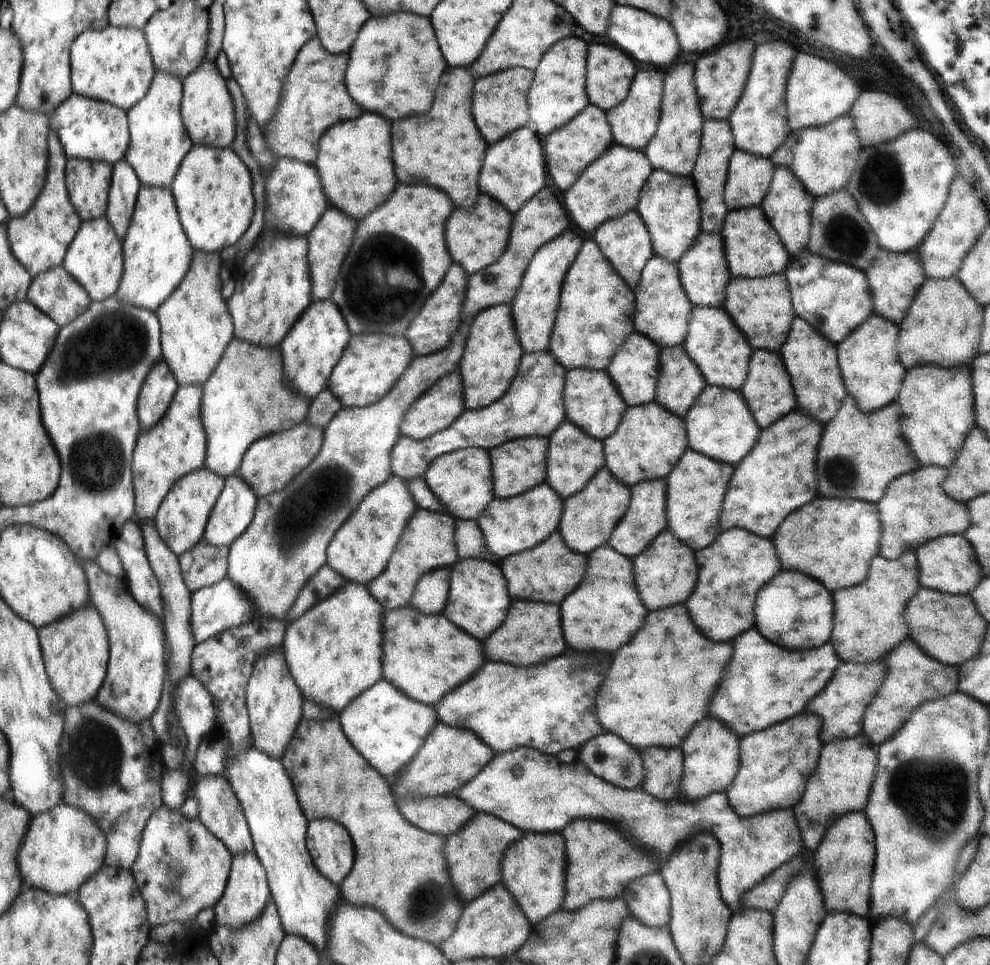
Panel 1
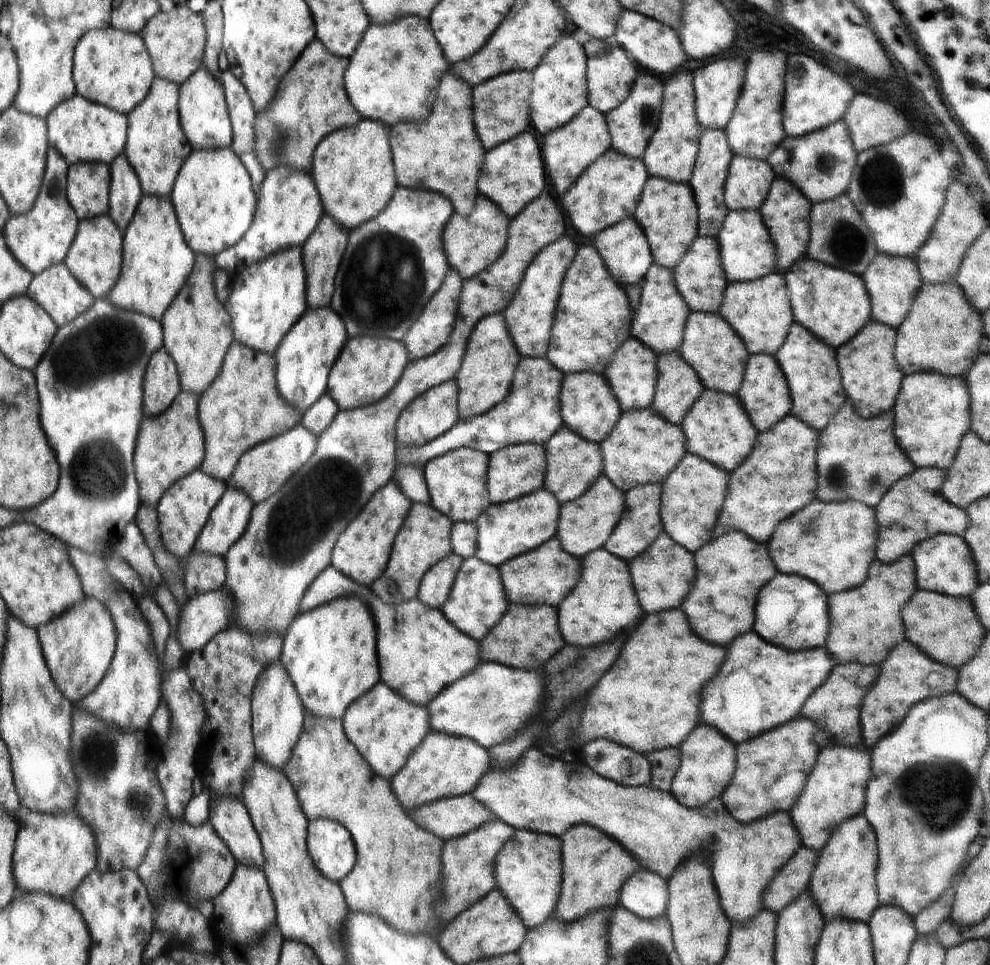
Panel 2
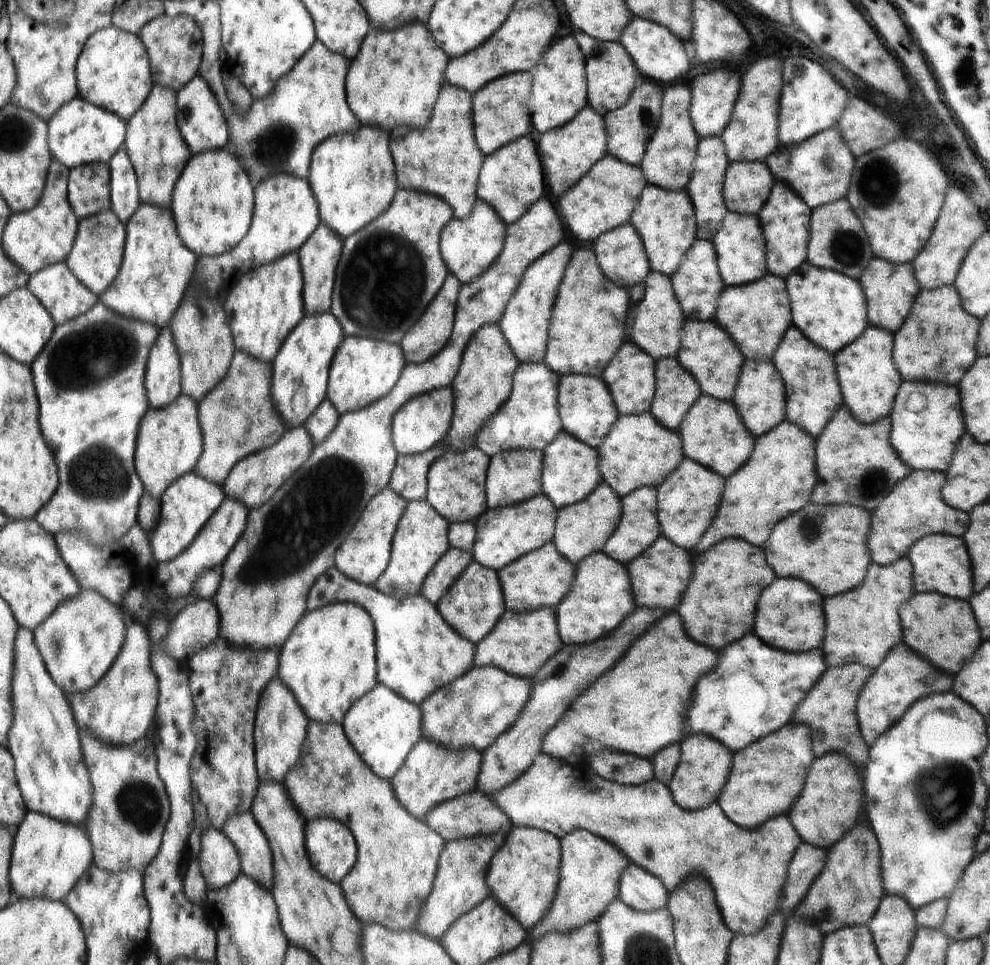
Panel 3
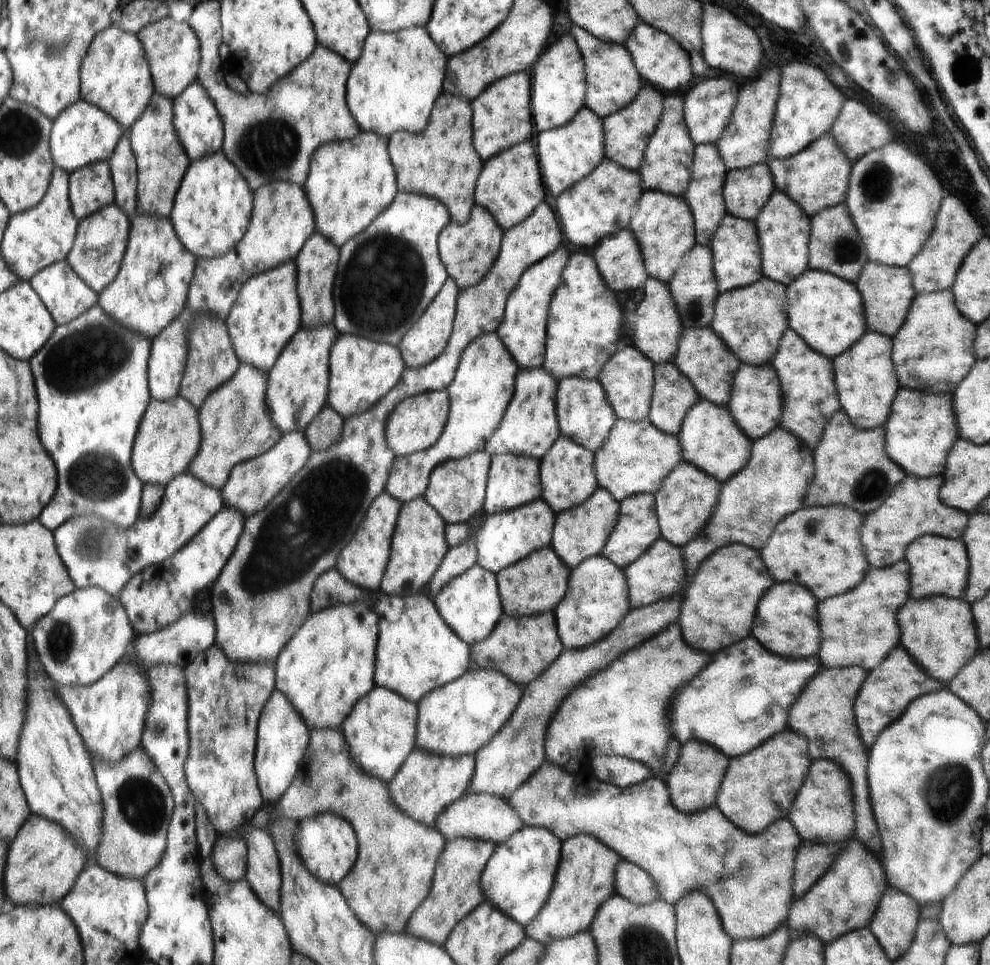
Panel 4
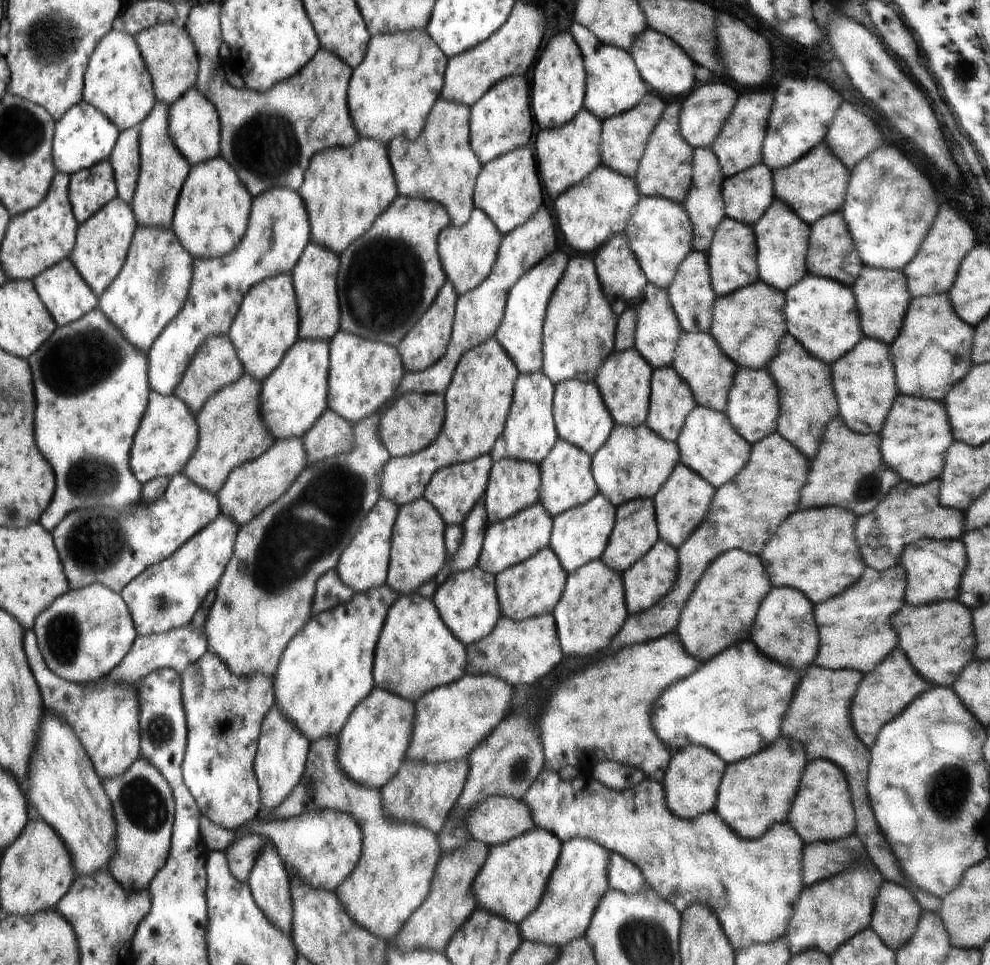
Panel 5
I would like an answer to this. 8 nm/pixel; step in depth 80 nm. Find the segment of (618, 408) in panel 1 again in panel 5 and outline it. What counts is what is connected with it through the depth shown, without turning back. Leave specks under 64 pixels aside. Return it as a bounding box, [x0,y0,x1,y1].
[554,380,616,456]

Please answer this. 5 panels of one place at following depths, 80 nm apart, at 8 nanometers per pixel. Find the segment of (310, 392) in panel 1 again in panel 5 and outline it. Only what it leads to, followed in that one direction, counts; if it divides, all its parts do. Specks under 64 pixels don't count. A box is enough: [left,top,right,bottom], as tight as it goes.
[262,338,330,440]

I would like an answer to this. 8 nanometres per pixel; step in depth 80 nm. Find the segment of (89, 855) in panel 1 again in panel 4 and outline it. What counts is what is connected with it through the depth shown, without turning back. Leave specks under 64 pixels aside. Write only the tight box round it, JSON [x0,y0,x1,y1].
[5,815,89,907]

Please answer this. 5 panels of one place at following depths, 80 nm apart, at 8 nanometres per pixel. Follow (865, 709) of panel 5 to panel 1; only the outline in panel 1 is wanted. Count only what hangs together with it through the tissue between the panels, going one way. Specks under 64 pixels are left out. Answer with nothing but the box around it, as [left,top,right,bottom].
[864,638,960,747]

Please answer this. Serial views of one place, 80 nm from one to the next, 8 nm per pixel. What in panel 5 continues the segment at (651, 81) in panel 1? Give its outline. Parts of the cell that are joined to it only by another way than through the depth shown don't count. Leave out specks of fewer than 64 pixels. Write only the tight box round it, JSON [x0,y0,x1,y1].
[600,90,670,178]

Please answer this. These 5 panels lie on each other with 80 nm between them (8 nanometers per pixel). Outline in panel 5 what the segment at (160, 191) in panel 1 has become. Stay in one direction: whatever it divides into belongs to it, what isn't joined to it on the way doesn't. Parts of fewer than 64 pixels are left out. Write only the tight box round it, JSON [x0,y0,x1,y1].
[99,223,196,355]

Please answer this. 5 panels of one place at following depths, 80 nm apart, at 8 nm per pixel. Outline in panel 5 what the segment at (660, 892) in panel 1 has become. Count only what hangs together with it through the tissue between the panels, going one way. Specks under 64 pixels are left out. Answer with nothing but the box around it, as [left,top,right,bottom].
[609,851,647,894]

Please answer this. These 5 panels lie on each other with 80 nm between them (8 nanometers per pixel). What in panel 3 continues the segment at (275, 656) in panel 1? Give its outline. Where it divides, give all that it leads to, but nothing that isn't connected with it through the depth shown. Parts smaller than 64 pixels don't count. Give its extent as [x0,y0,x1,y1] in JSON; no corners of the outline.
[255,676,310,784]

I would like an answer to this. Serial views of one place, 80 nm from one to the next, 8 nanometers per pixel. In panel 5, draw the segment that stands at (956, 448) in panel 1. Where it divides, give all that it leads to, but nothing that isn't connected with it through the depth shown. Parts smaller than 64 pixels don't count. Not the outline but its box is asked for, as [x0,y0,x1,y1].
[880,394,955,486]

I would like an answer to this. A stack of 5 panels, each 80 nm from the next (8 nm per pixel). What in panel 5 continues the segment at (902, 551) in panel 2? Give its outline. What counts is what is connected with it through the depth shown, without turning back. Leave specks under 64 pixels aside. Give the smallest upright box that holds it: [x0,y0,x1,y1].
[856,477,966,571]

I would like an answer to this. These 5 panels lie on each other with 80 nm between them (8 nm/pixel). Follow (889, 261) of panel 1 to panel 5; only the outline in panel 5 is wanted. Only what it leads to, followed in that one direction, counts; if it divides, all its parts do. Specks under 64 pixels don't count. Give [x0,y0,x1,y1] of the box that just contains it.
[851,267,910,345]

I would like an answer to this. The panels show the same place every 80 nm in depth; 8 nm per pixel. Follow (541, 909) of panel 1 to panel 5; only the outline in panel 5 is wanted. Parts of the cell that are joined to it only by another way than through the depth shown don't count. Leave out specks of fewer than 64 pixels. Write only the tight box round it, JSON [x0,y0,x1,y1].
[473,827,564,926]

